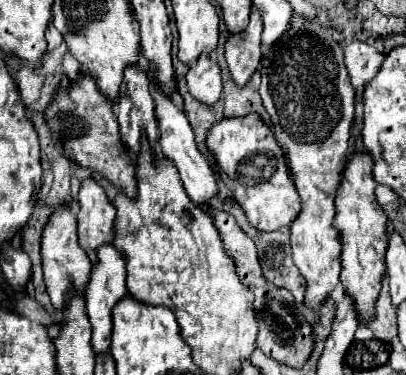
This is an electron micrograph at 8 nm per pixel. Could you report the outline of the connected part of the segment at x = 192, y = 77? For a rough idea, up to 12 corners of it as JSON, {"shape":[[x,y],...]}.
{"shape":[[207,53],[187,71],[189,93],[215,105],[223,91],[221,69]]}

